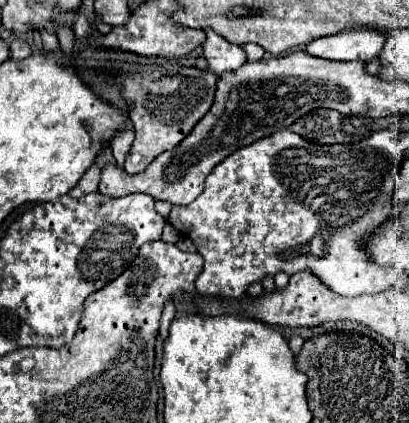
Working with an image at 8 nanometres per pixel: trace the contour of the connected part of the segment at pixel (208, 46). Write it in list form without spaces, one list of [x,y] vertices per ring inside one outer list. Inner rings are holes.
[[[205,29],[205,43],[201,45],[203,55],[207,59],[209,71],[215,75],[223,75],[225,71],[235,71],[245,63],[245,51],[239,45],[221,39],[213,29]]]

